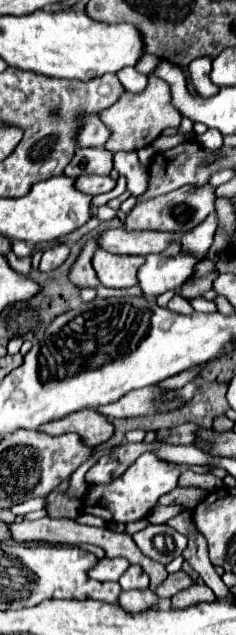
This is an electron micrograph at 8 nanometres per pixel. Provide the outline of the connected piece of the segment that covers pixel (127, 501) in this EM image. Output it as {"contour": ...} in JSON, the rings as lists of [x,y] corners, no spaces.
{"contour":[[[147,451],[137,459],[137,463],[133,463],[133,467],[129,467],[129,471],[125,471],[125,475],[121,475],[121,479],[115,479],[113,483],[107,485],[93,485],[83,501],[83,511],[91,515],[99,515],[105,521],[117,519],[121,523],[131,523],[145,519],[151,513],[151,509],[157,505],[159,497],[177,487],[177,479],[183,467],[185,467],[183,463],[173,463],[161,459],[153,451]]]}

